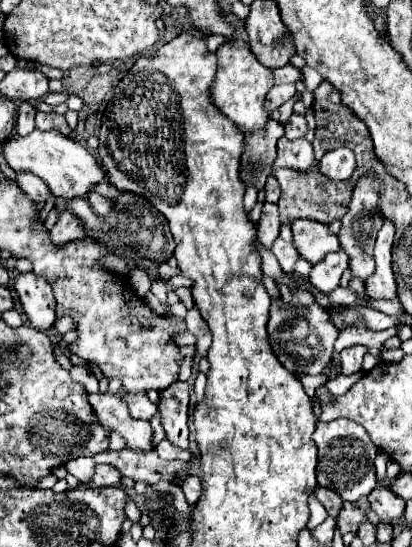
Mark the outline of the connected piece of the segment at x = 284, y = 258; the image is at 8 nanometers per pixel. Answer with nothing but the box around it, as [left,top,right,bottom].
[270,237,298,271]

